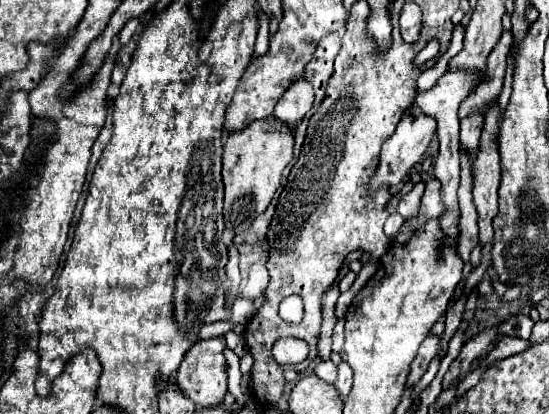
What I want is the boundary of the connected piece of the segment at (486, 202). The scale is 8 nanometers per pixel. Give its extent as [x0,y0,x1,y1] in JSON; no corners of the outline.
[465,107,501,293]

